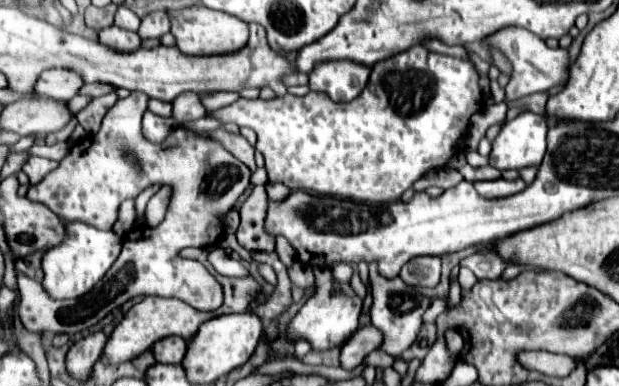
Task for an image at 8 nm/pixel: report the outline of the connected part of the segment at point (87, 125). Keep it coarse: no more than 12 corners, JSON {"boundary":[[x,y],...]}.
{"boundary":[[115,91],[91,99],[75,115],[87,133],[95,135],[105,113],[117,103]]}

